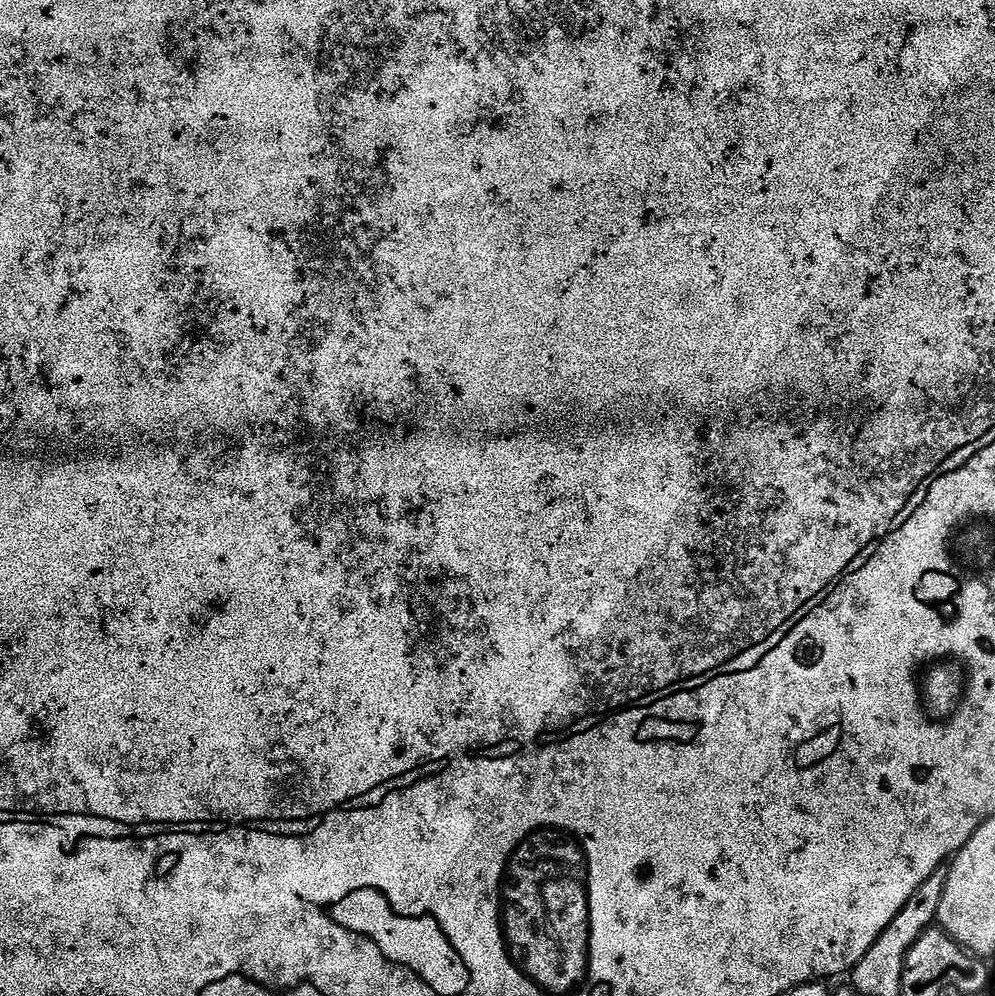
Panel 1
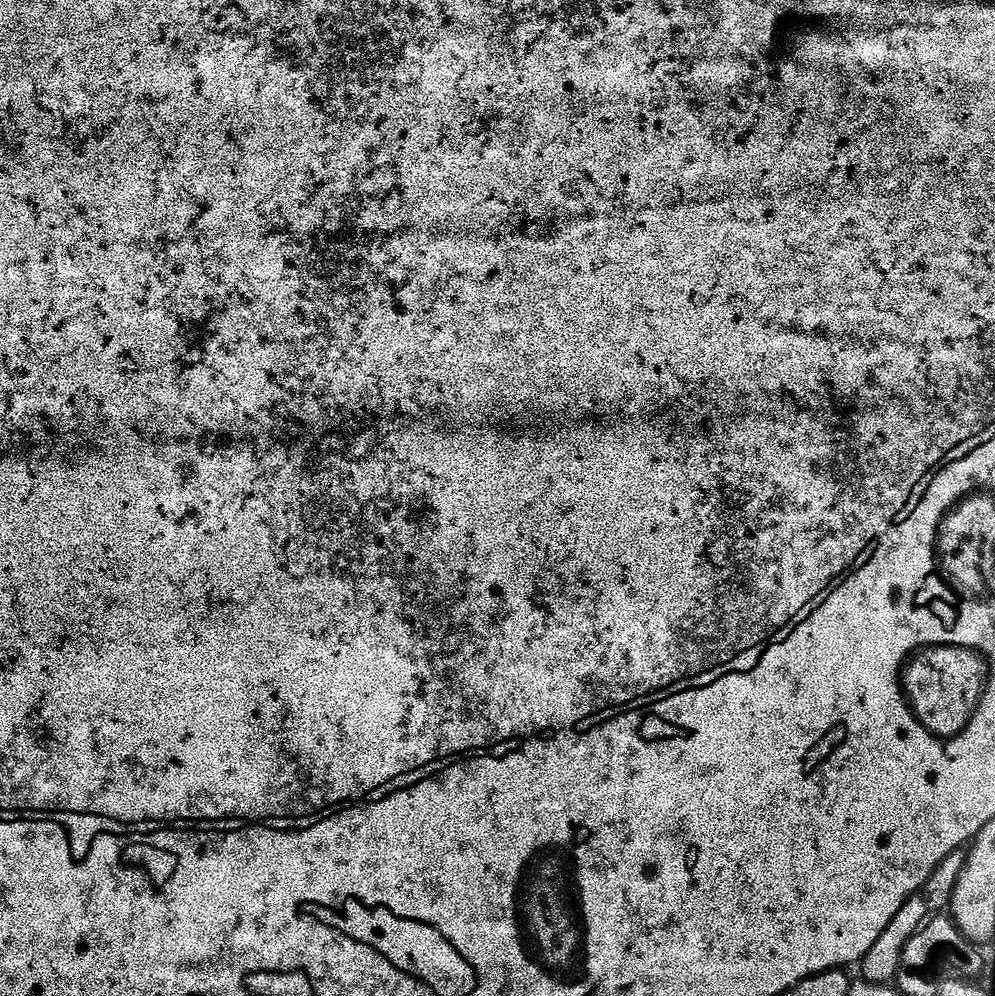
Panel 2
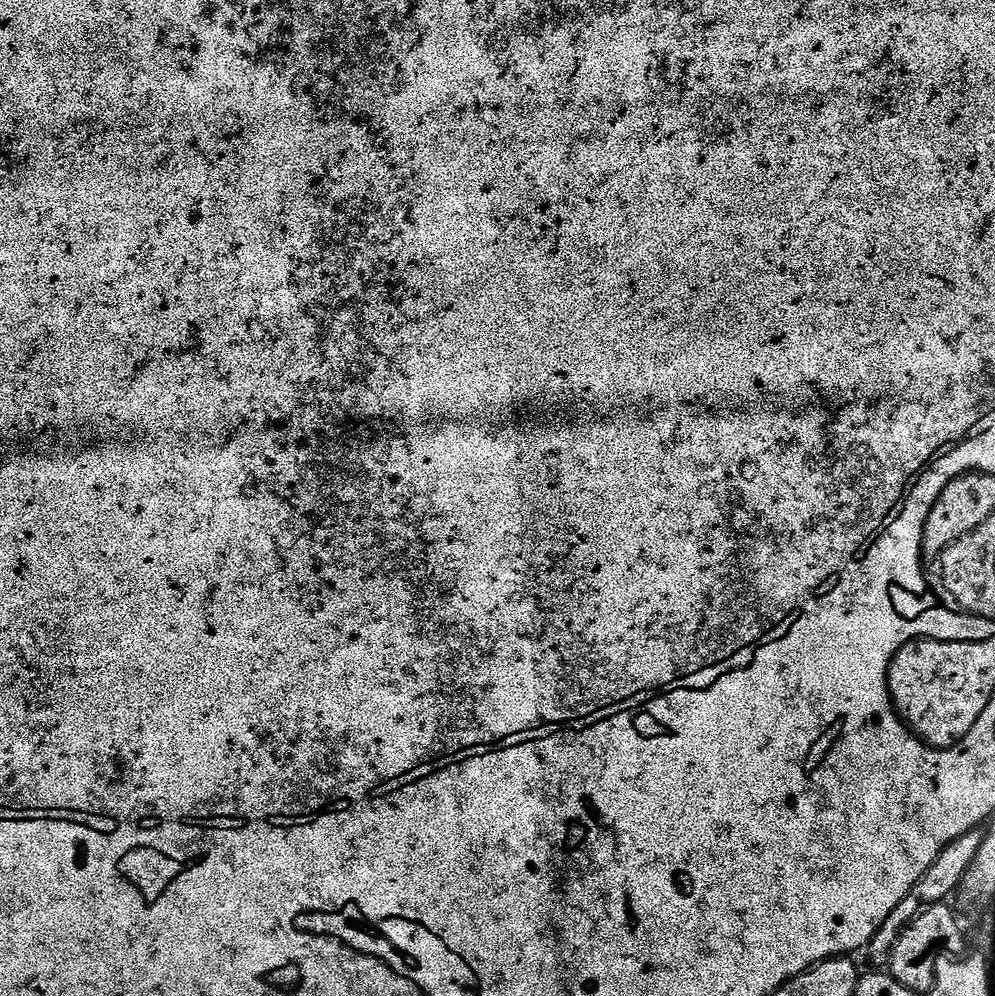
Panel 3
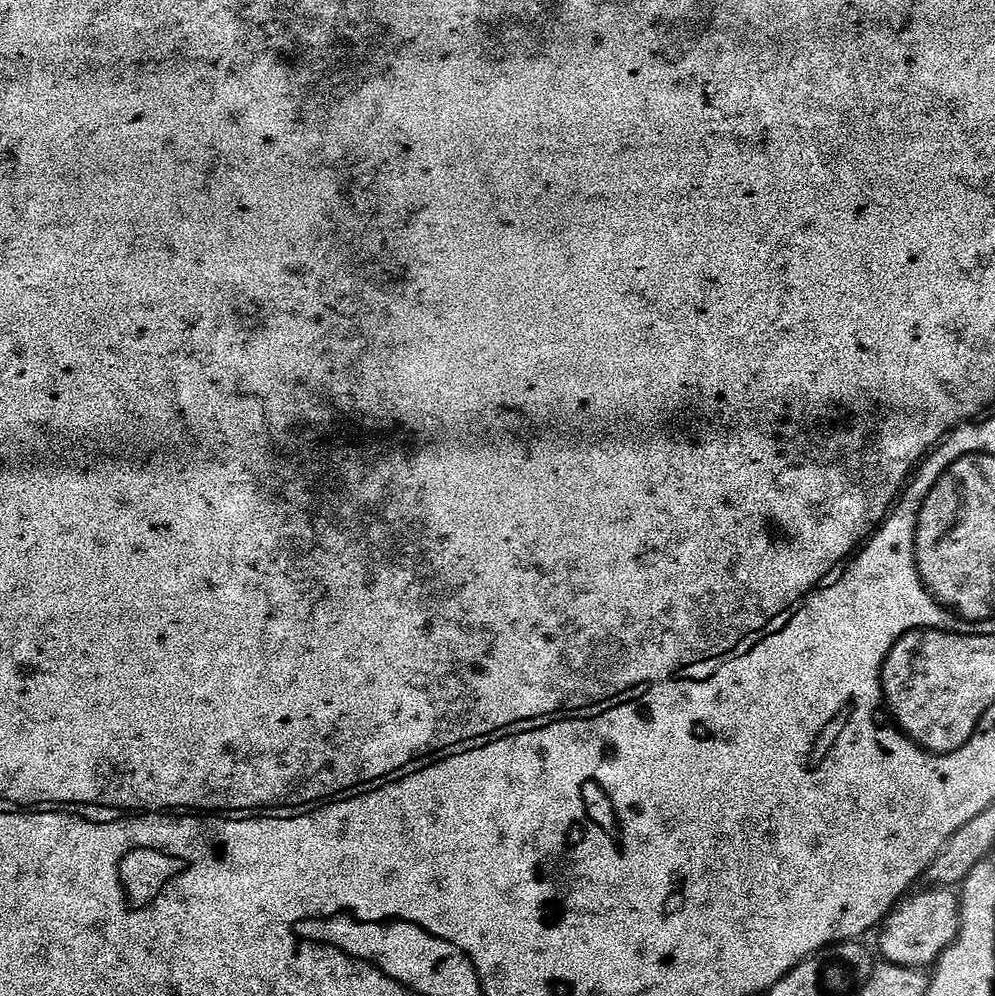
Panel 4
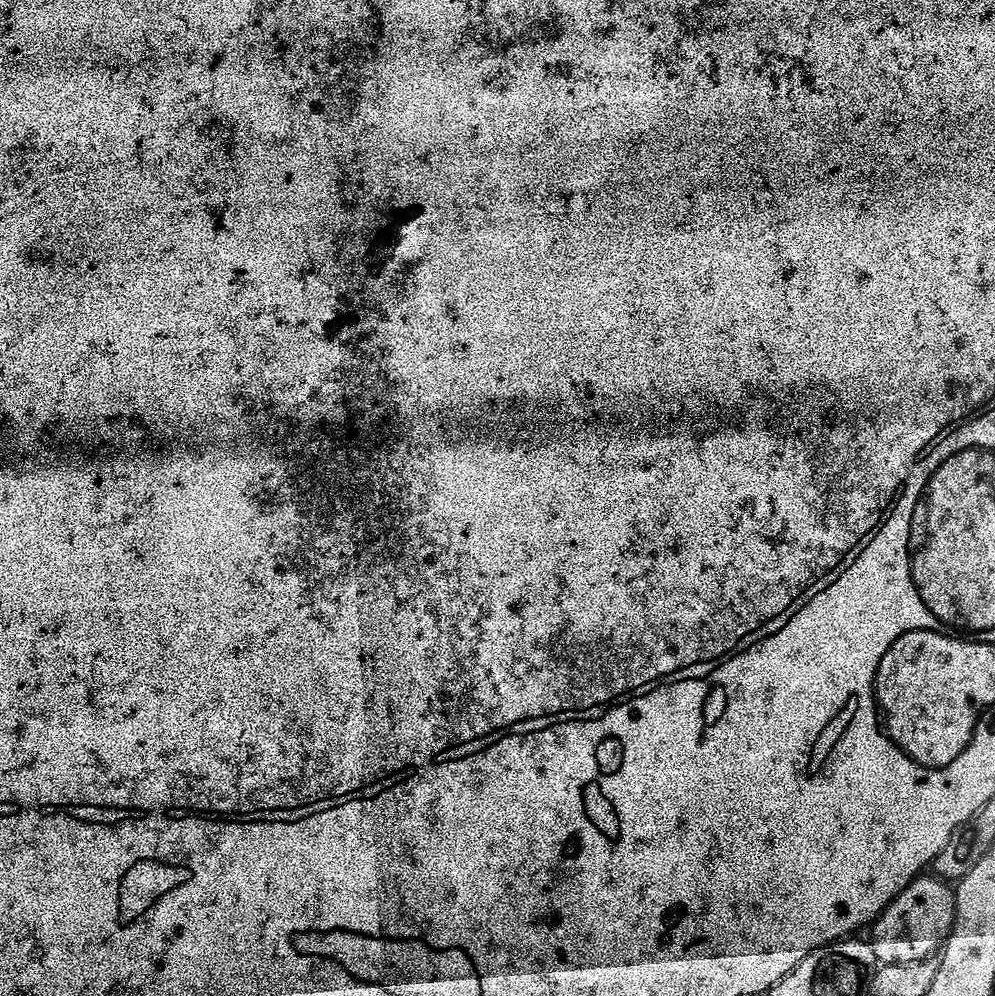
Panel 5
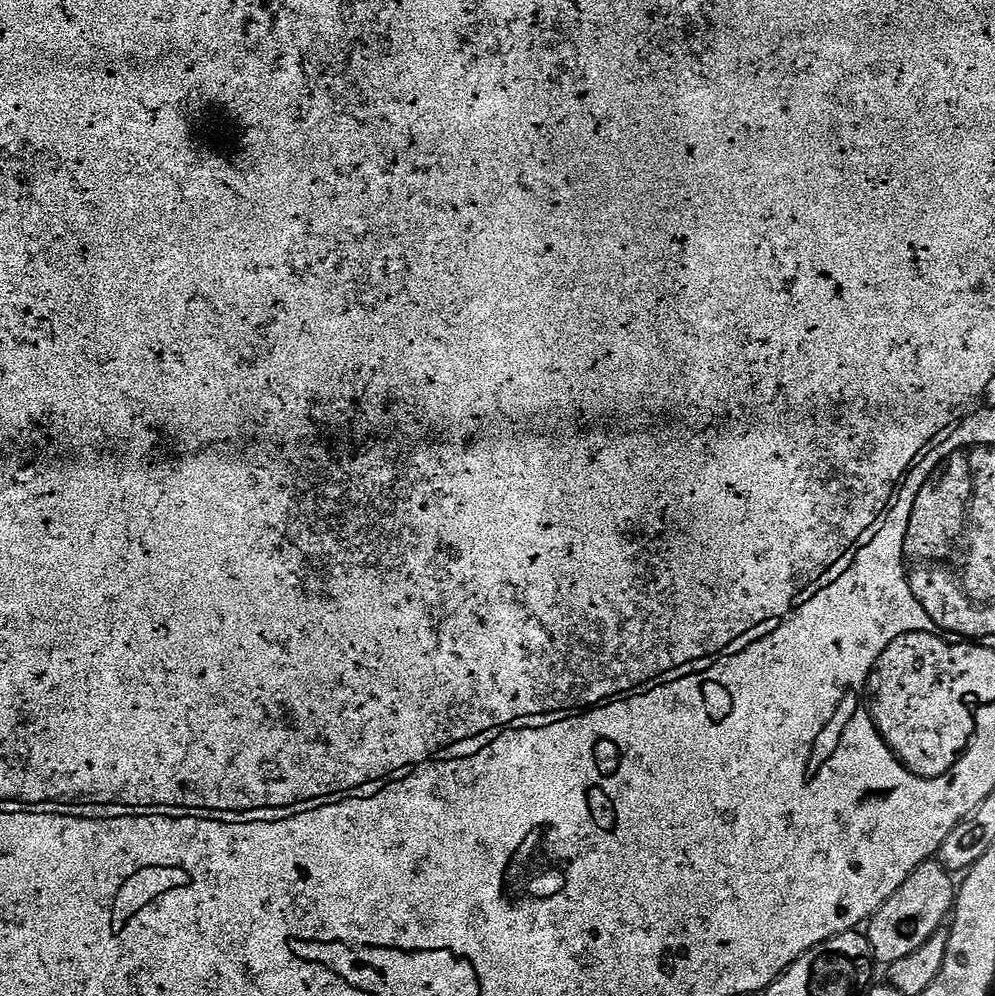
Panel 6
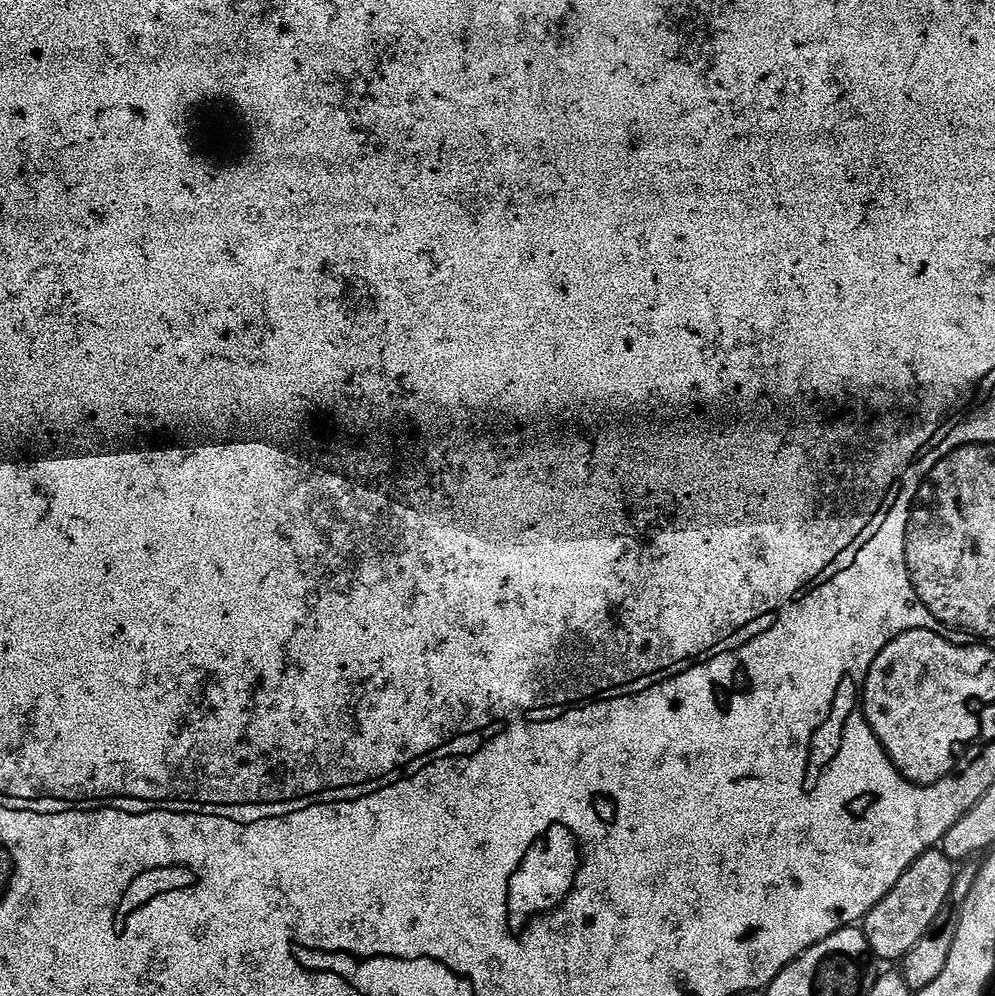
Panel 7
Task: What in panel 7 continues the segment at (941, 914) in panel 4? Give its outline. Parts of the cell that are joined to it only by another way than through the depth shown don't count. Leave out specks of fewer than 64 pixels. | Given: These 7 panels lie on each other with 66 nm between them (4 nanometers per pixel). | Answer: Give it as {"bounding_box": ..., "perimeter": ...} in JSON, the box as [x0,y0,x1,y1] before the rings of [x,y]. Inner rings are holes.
{"bounding_box":[862,850,957,961],"perimeter":[[[933,850],[922,854],[902,878],[898,878],[898,886],[874,906],[862,921],[864,936],[868,940],[869,949],[877,961],[903,961],[904,955],[926,936],[934,918],[938,918],[938,910],[950,898],[950,890],[956,881],[957,865],[946,858],[943,850]]]}

